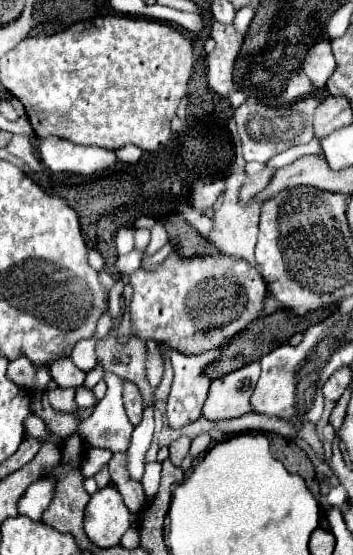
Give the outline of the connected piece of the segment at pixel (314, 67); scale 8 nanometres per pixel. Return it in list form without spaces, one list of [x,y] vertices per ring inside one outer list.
[[[329,40],[316,42],[308,50],[302,68],[316,88],[324,88],[328,78],[334,74],[332,70],[336,68],[336,60],[332,56],[331,42]]]

